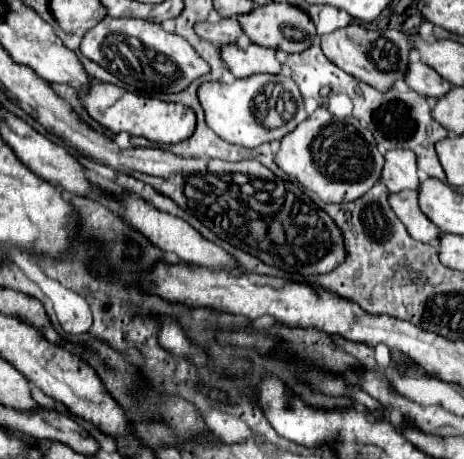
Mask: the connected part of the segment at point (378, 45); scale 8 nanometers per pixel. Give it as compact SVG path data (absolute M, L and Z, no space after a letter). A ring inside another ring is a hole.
M350 24L332 34L320 36L320 46L330 62L334 62L350 76L374 86L380 92L388 92L396 80L404 80L404 76L408 74L408 54L410 54L408 34L392 28L380 32L366 30L358 24Z

